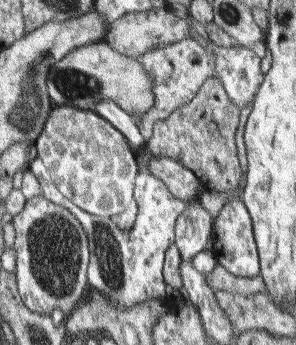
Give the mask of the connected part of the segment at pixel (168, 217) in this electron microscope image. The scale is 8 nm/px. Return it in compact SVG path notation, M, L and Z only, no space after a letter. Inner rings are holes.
M150 153L138 155L139 173L135 179L133 197L137 203L137 218L129 230L121 230L110 217L100 217L79 209L67 200L63 193L50 181L46 165L34 160L28 169L38 178L42 195L48 201L73 213L88 236L89 267L87 282L92 289L102 292L119 308L127 308L145 299L164 299L166 295L163 265L165 253L175 243L176 220L186 208L186 202L174 197L174 194L160 179L152 175L148 162L152 162Z

